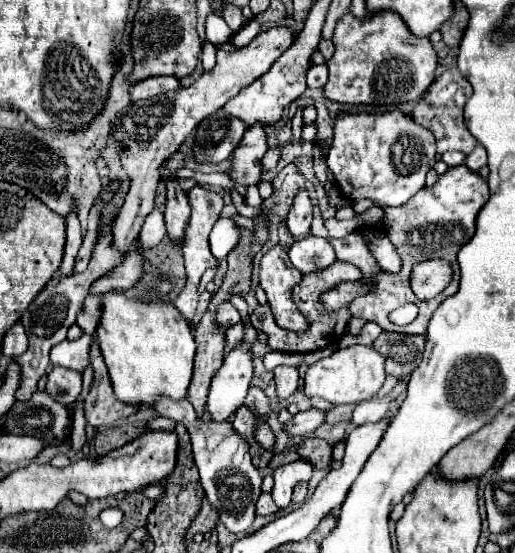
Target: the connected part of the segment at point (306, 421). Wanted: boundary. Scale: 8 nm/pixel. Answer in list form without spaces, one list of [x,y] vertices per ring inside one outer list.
[[[316,408],[298,412],[290,422],[284,424],[284,430],[288,434],[300,434],[300,436],[304,436],[308,432],[314,432],[324,422],[324,416],[326,416],[326,412],[324,410],[316,410]]]

